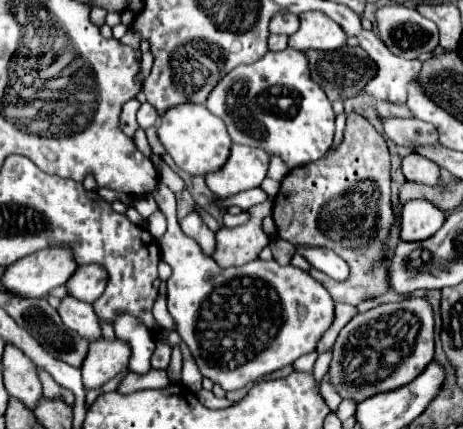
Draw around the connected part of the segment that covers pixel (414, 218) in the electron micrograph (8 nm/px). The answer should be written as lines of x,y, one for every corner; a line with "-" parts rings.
410,200
402,208
402,232
404,242
420,242
430,238
444,224
444,212
426,200

